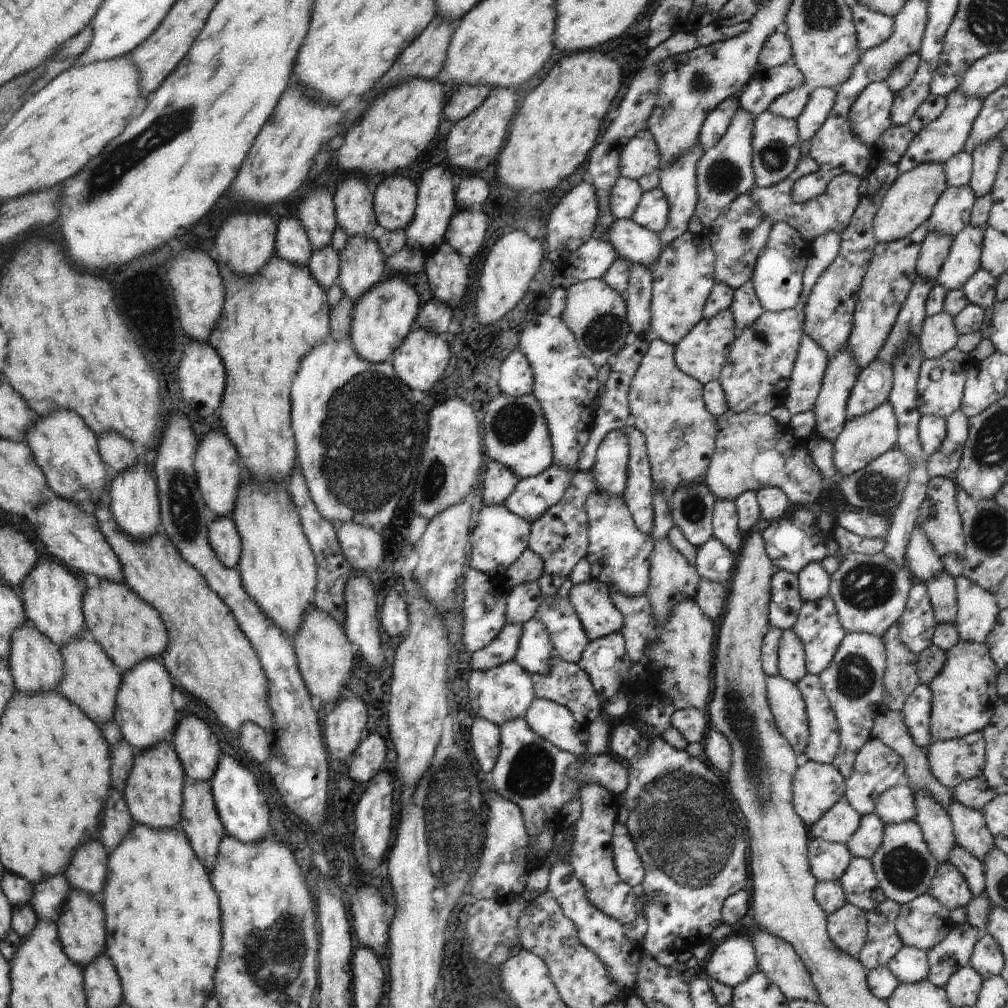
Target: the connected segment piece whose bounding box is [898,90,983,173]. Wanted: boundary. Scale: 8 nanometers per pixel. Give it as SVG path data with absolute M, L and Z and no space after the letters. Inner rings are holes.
M957 90L949 93L946 96L946 107L942 114L914 136L913 142L910 142L906 153L900 160L898 169L902 173L906 173L923 163L939 163L942 165L952 159L952 156L958 155L958 152L964 149L970 137L970 132L982 106L983 102L979 99L967 98L958 93Z

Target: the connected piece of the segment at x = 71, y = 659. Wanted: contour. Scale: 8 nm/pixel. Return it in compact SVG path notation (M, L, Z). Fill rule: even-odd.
M88 633L61 648L63 672L57 692L90 718L100 730L107 723L115 723L117 695L122 683L122 670L118 669Z

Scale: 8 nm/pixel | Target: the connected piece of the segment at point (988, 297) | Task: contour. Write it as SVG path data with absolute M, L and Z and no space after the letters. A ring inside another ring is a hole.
M980 268L961 289L967 302L984 310L995 304L995 296L999 280L987 269Z

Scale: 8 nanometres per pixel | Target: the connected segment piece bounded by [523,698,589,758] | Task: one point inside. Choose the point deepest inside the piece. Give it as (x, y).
(551, 721)

